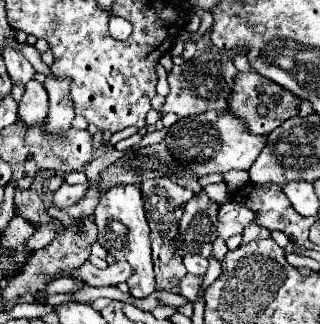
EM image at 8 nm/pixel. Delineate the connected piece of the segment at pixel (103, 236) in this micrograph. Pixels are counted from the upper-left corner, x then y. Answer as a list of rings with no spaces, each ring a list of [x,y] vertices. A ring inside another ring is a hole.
[[[116,184],[114,188],[104,190],[104,196],[100,196],[100,204],[94,210],[94,218],[98,226],[98,242],[116,260],[126,260],[134,268],[134,276],[128,280],[130,294],[134,298],[148,298],[156,290],[156,280],[154,280],[152,256],[150,256],[150,228],[144,216],[140,184],[130,184],[130,186]]]

